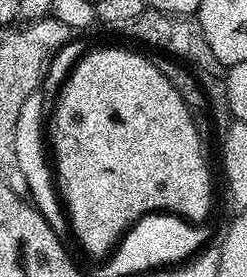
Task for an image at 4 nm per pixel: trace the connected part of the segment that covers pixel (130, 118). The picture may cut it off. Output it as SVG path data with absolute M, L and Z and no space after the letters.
M105 47L102 51L93 52L90 50L74 65L65 82L61 84L55 100L57 100L57 108L53 111L53 145L51 141L51 155L55 160L55 179L63 192L63 203L67 208L72 234L77 234L77 239L87 254L108 256L120 243L121 236L138 219L150 213L172 213L196 224L205 221L201 219L207 218L209 210L213 207L213 183L209 180L209 163L205 160L205 151L201 148L201 135L197 132L196 121L193 120L196 118L194 112L190 111L183 101L183 97L179 97L175 85L167 81L167 77L161 72L156 62L148 63L143 56L136 55L133 51L124 51L121 47Z

